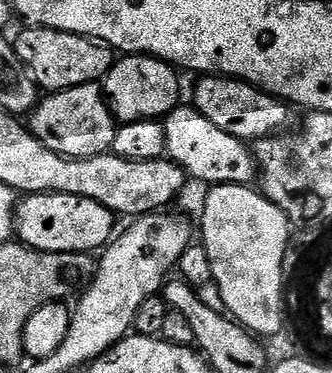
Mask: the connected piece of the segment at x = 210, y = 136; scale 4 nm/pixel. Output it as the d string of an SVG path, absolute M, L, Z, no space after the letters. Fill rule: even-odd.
M177 107L163 118L167 160L184 170L189 178L205 181L205 186L214 185L248 185L254 177L254 157L249 146L239 141L234 135L226 135L226 131L218 131L206 115L202 115L194 107Z

